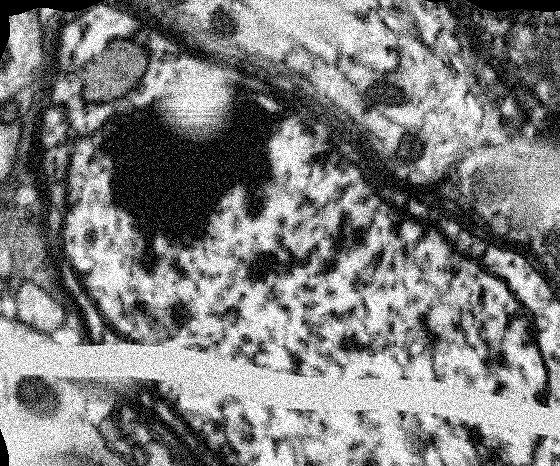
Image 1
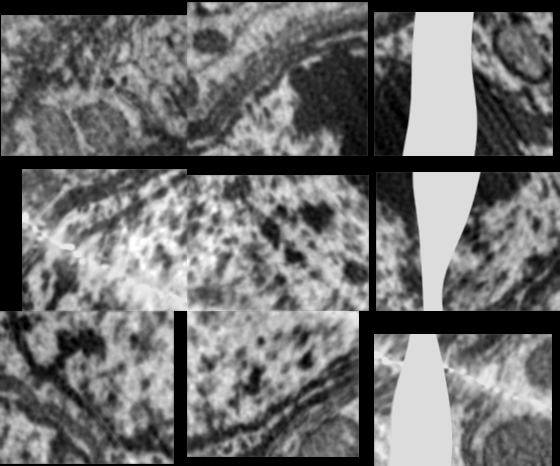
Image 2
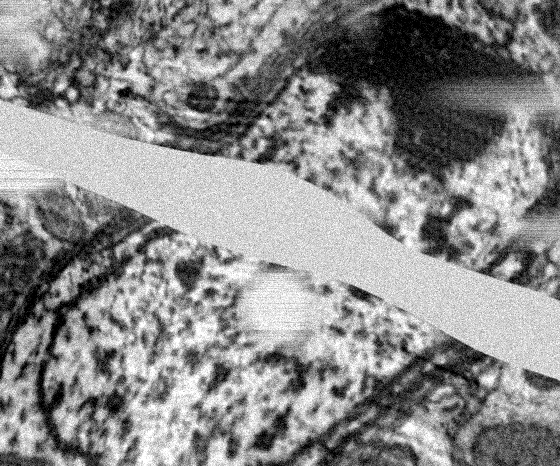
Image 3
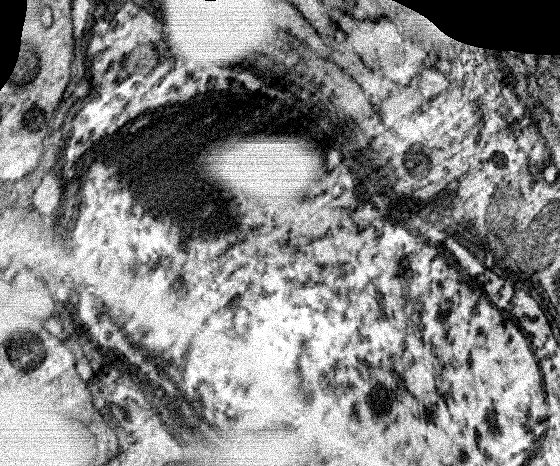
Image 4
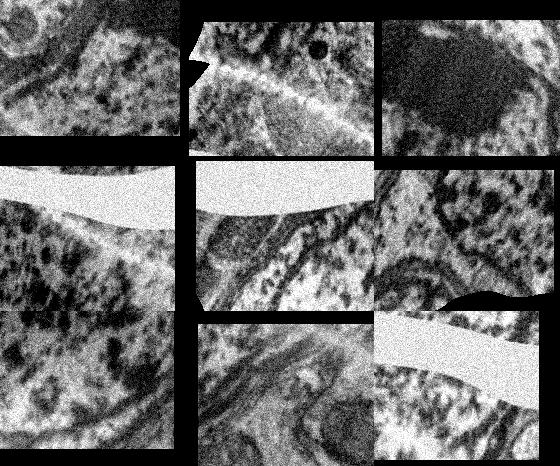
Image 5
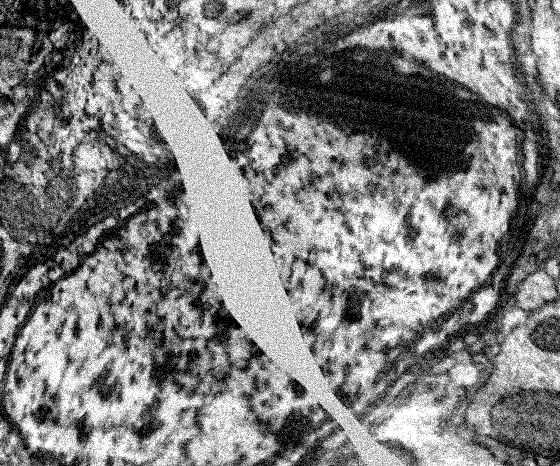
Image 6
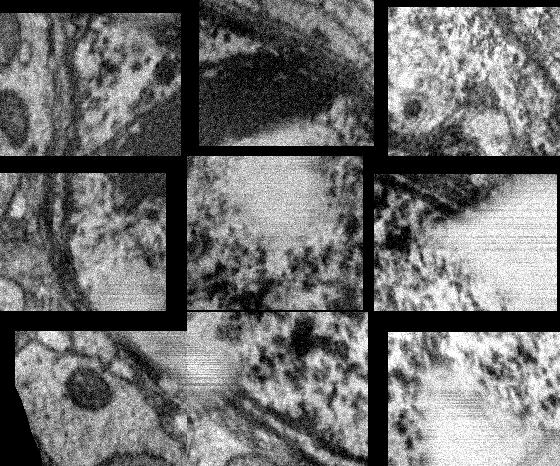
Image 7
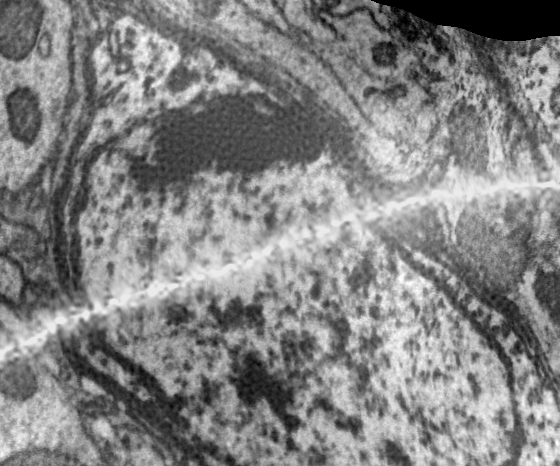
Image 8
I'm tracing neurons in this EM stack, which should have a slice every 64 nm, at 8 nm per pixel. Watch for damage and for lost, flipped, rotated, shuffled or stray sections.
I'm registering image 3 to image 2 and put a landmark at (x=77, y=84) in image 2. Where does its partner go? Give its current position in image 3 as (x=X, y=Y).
(x=86, y=96)

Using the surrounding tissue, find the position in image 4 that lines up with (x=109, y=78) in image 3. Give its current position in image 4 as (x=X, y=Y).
(x=511, y=147)

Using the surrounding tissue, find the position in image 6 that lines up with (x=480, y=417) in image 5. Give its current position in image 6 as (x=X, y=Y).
(x=484, y=271)

